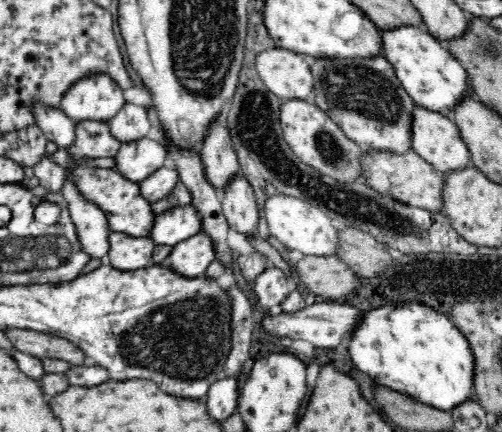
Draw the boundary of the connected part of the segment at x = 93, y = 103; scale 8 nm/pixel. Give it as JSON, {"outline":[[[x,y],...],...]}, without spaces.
{"outline":[[[94,72],[70,86],[62,96],[60,108],[74,122],[108,122],[126,103],[122,91],[108,74]]]}

